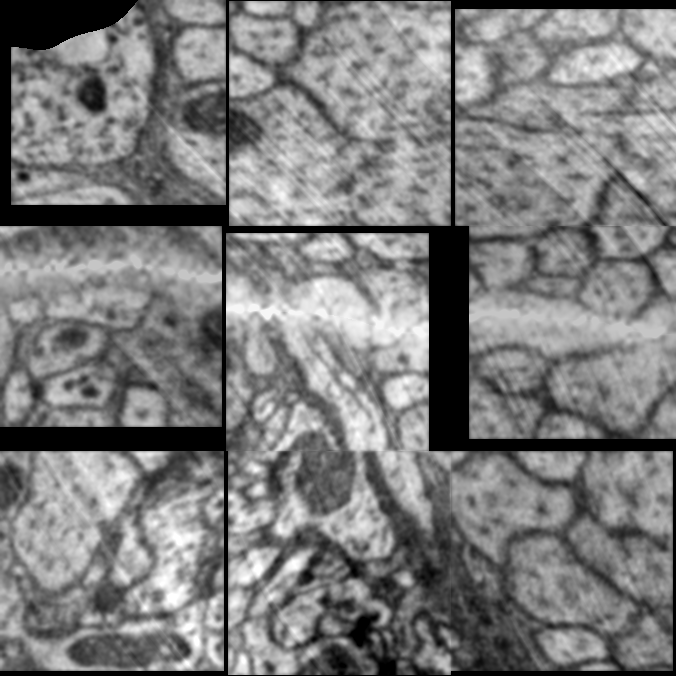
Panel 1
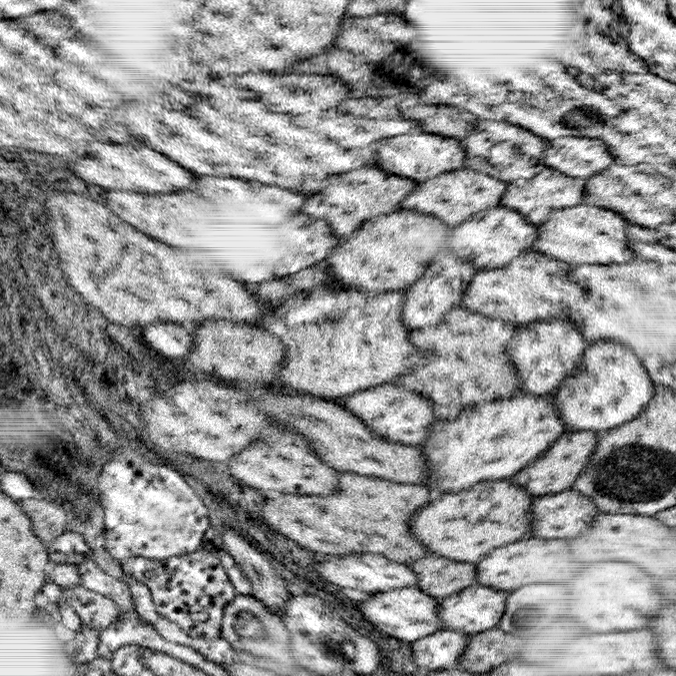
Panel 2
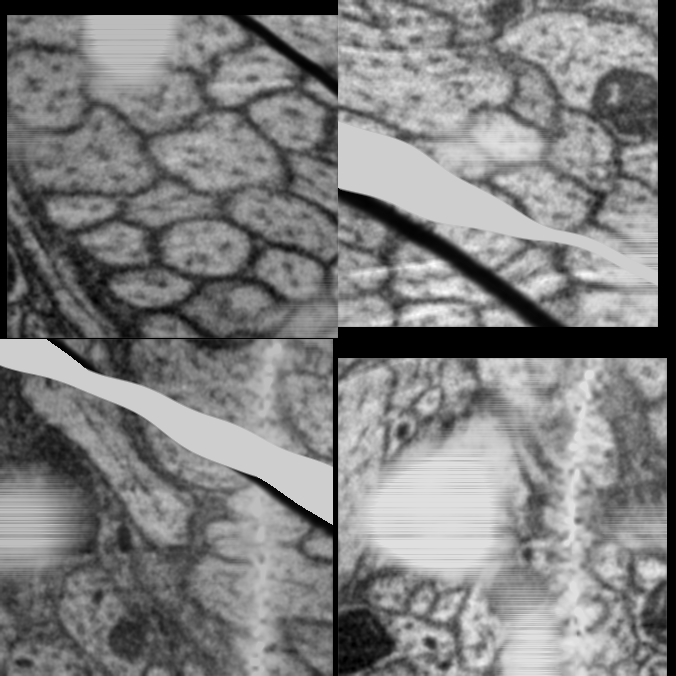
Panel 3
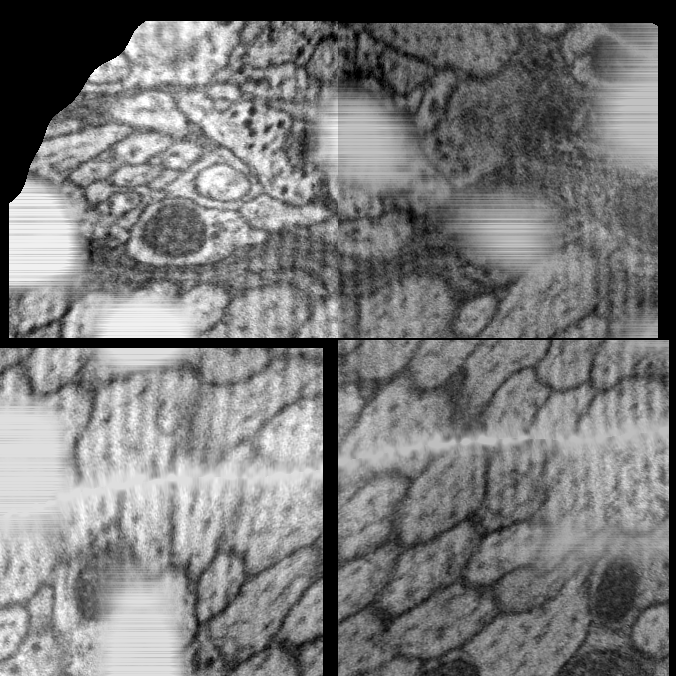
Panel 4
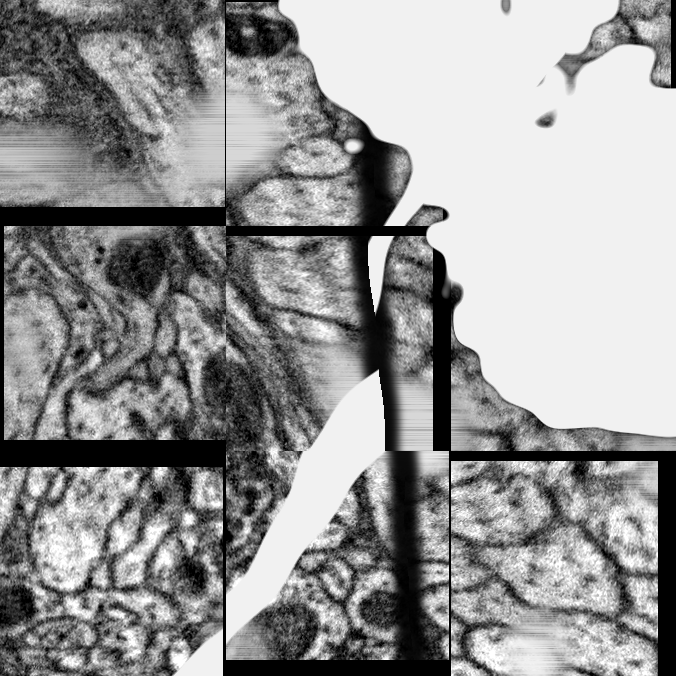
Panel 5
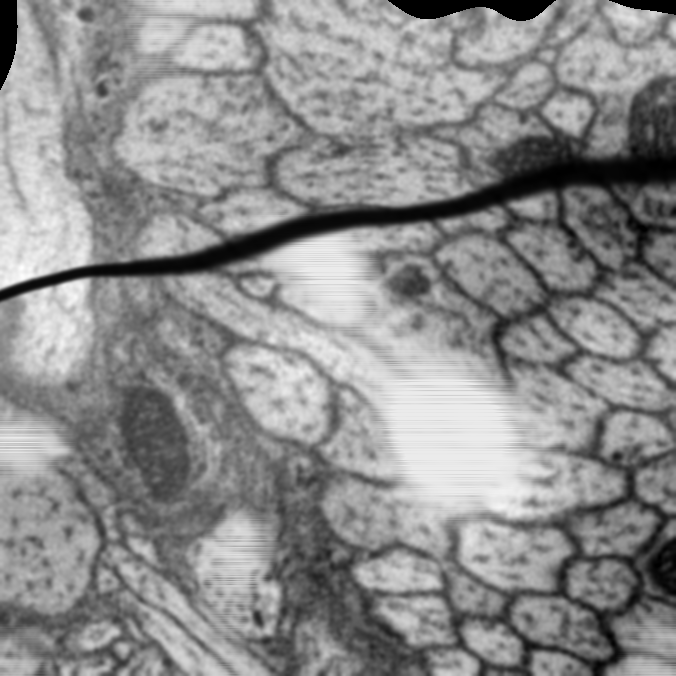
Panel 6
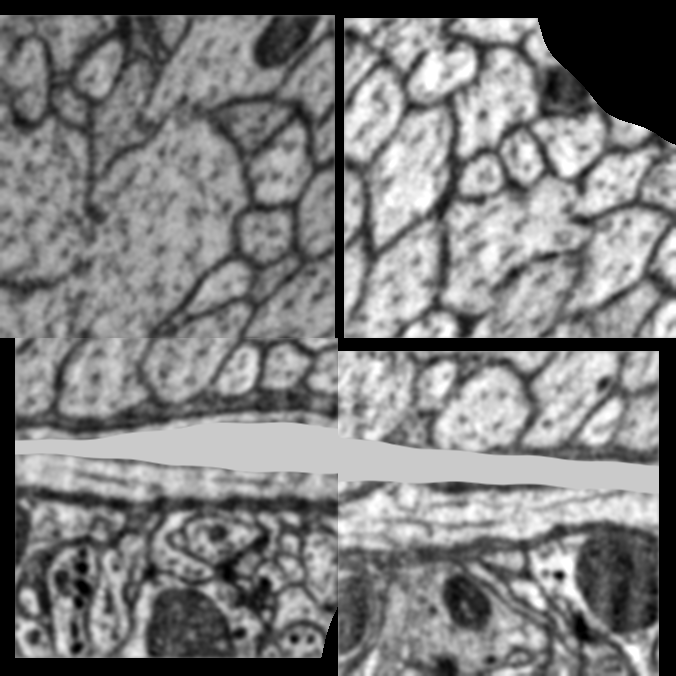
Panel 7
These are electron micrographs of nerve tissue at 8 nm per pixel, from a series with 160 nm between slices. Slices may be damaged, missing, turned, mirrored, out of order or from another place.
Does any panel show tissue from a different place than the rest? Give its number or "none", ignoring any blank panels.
none

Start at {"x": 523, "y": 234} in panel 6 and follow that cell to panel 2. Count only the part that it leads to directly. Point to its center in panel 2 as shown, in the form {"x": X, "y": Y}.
{"x": 461, "y": 195}

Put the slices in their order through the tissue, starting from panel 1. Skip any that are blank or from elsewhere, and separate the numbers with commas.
1, 7, 5, 3, 4, 2, 6

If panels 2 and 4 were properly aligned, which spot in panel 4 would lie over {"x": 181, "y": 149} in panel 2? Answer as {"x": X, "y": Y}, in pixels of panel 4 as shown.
{"x": 637, "y": 378}

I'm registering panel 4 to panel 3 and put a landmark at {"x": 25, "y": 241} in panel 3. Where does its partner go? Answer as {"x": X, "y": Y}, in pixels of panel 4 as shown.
{"x": 168, "y": 283}

